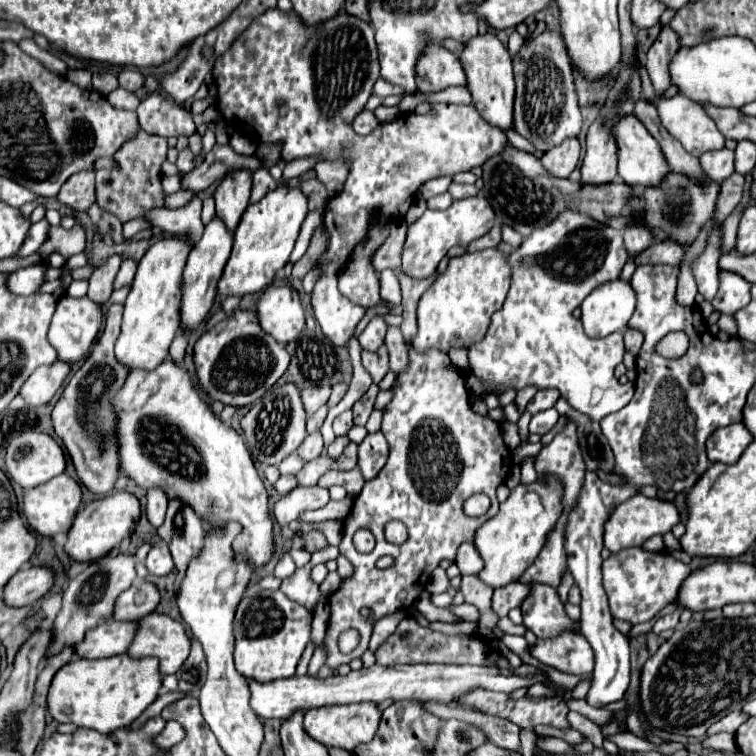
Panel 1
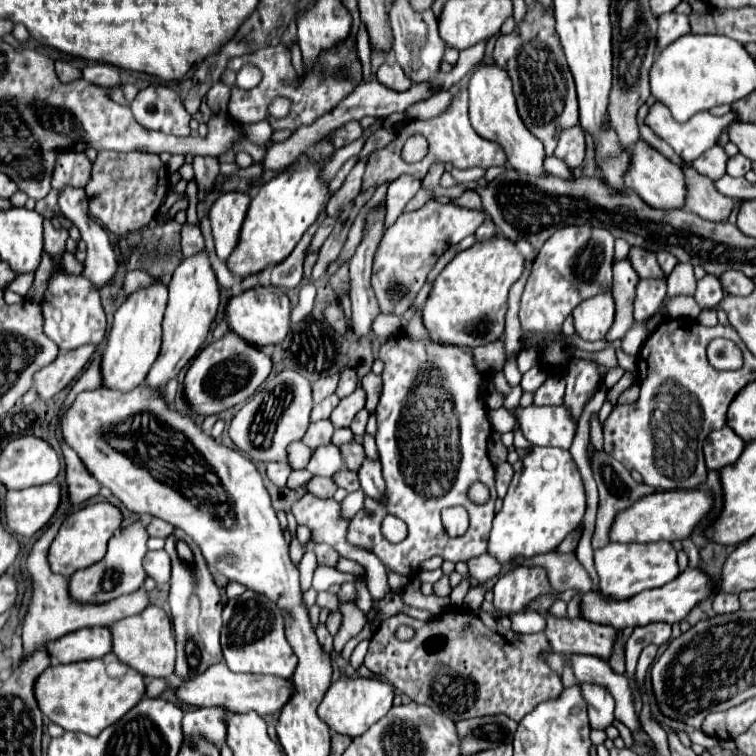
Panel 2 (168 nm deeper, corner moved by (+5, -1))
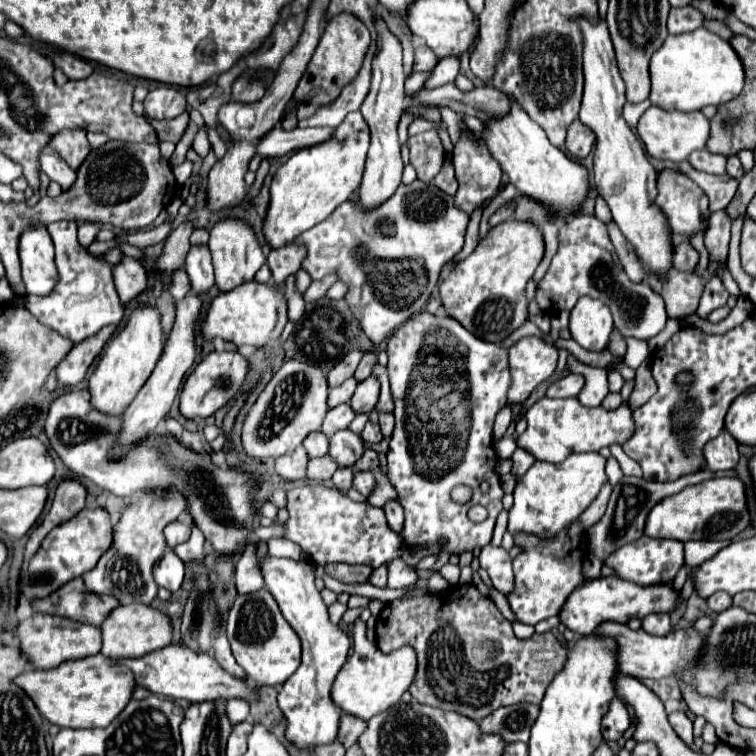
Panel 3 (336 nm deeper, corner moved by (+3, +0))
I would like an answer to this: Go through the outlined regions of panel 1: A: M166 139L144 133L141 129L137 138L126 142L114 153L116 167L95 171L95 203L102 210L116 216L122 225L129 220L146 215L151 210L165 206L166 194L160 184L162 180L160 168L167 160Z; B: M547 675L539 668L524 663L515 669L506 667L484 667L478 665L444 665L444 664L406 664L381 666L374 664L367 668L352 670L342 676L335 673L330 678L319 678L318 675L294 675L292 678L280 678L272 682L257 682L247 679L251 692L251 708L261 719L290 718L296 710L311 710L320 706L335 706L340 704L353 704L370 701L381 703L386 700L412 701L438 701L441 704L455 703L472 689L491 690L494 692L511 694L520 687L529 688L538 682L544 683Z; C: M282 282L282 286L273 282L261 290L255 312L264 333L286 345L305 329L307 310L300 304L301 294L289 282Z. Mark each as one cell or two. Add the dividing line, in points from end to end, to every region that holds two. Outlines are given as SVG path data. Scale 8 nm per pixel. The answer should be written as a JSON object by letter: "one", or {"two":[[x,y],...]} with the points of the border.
{"A":"one","B":"one","C":"one"}

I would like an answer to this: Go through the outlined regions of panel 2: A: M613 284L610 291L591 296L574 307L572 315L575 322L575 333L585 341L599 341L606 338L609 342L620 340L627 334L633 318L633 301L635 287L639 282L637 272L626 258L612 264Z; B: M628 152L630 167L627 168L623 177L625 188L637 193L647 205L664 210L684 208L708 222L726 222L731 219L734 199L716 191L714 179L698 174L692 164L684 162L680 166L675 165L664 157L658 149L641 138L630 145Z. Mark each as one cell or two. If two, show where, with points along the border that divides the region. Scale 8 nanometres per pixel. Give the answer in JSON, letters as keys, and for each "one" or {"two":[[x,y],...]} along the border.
{"A":{"two":[[611,290],[615,303],[615,313],[614,320],[606,332],[606,337]]},"B":{"two":[[680,166],[679,169],[683,175],[685,187],[684,207]]}}

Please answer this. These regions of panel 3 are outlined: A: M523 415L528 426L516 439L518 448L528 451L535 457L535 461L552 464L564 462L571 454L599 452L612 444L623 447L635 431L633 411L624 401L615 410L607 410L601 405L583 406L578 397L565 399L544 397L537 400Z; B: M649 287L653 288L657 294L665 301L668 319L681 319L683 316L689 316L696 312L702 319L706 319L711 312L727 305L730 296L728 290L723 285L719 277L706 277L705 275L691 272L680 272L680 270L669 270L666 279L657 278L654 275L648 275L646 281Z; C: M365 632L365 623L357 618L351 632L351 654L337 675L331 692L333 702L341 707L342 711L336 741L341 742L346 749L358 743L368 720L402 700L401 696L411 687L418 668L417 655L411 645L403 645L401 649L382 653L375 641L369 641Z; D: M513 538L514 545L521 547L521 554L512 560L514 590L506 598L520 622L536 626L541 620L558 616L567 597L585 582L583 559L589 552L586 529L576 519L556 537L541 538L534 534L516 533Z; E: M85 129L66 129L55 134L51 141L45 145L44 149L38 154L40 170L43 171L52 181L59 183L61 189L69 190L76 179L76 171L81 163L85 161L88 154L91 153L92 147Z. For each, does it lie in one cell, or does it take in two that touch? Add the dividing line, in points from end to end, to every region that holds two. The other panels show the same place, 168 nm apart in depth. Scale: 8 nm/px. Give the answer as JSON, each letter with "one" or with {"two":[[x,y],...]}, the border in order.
{"A":"one","B":{"two":[[709,278],[702,290],[696,311]]},"C":{"two":[[342,713],[350,713],[367,721]]},"D":"one","E":{"two":[[49,143],[60,157],[72,169],[76,170]]}}

